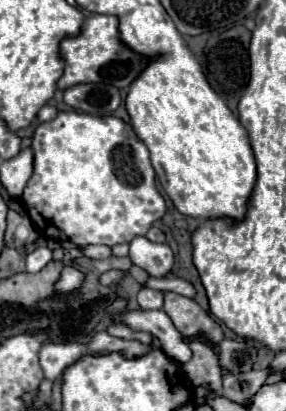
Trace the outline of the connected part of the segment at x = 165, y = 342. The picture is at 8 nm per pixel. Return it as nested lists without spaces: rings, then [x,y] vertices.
[[[165,310],[125,312],[123,322],[133,330],[151,332],[160,341],[167,356],[177,360],[180,364],[186,363],[191,358],[191,348],[187,346],[181,332],[175,328],[175,324],[171,322],[171,318],[167,316]]]

